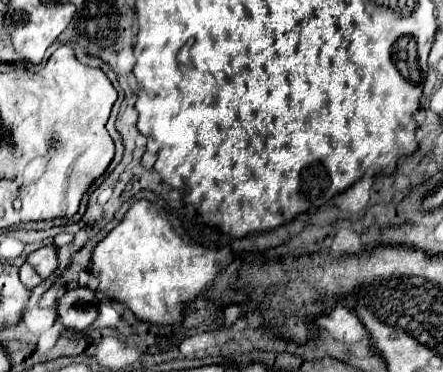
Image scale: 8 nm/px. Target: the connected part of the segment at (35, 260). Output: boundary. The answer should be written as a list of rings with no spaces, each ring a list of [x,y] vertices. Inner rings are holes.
[[[41,246],[33,254],[29,254],[27,262],[31,266],[35,266],[35,270],[37,270],[37,274],[41,278],[49,278],[59,266],[59,262],[57,262],[57,248],[55,246]]]

